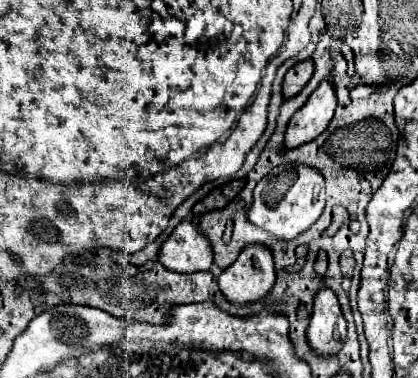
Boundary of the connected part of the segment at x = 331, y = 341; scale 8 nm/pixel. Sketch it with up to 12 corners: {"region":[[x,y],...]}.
{"region":[[328,288],[314,298],[306,338],[322,358],[346,342],[346,320]]}

